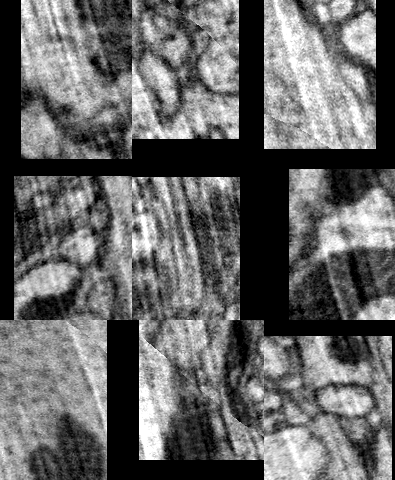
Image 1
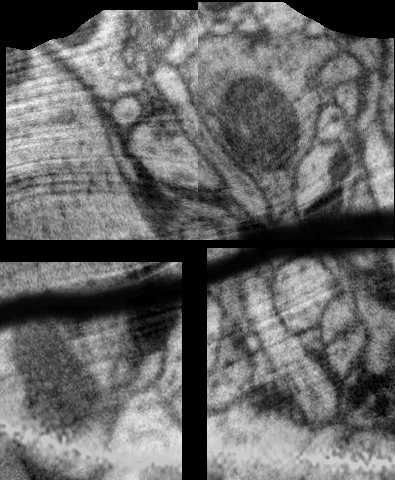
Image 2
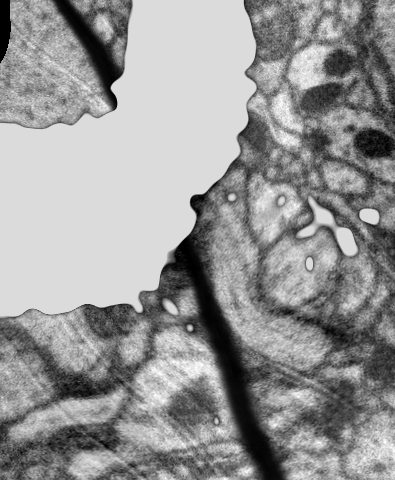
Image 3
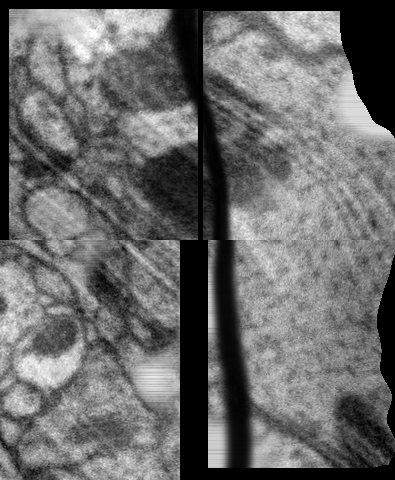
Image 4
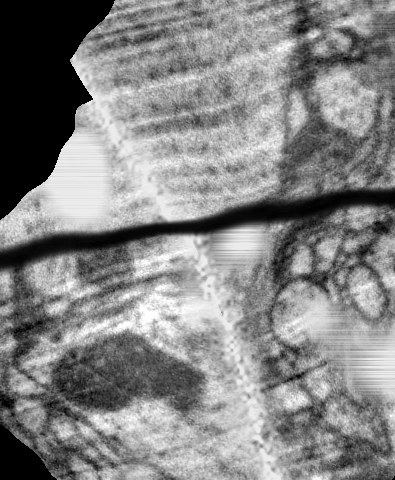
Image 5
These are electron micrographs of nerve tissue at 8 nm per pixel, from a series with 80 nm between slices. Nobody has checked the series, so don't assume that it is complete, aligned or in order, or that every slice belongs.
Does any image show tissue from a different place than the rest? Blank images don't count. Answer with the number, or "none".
none

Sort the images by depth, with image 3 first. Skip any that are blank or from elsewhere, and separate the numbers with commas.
3, 2, 5, 1, 4

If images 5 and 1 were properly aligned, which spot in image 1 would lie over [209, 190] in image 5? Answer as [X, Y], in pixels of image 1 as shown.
[92, 372]

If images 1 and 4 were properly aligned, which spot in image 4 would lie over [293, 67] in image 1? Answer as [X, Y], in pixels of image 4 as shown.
[272, 373]

